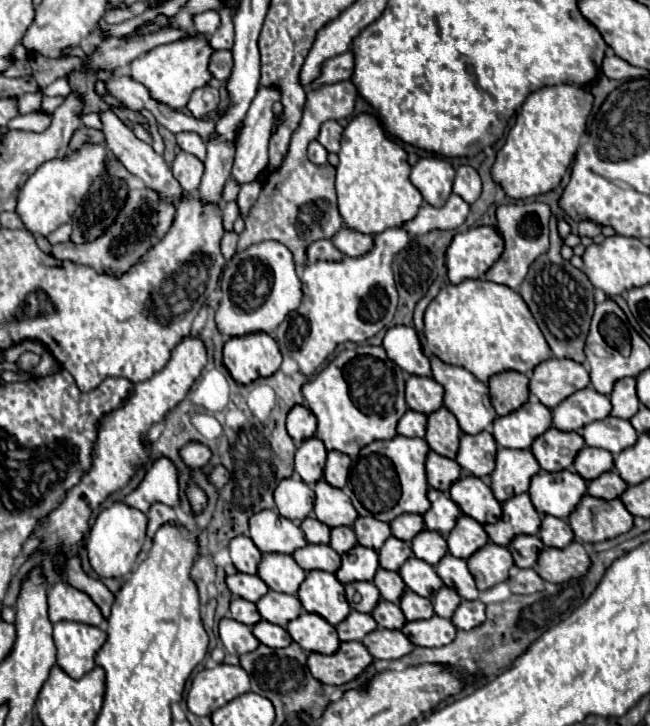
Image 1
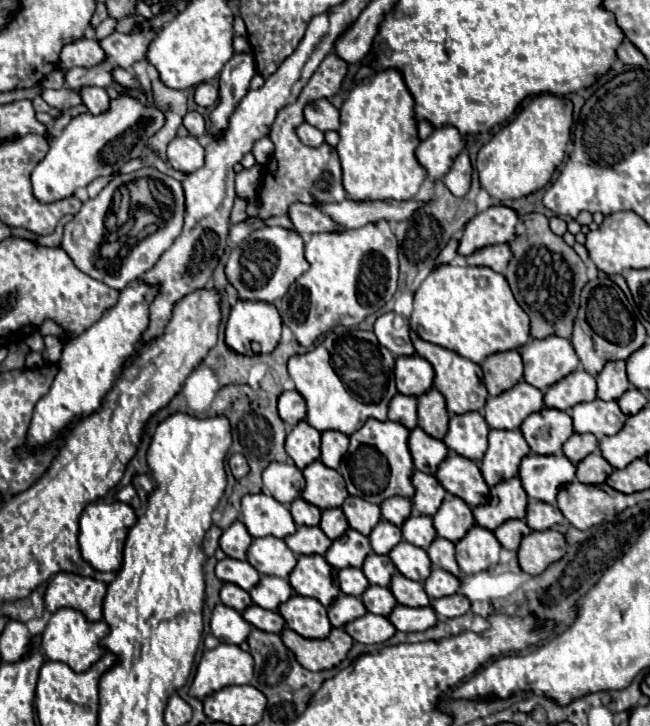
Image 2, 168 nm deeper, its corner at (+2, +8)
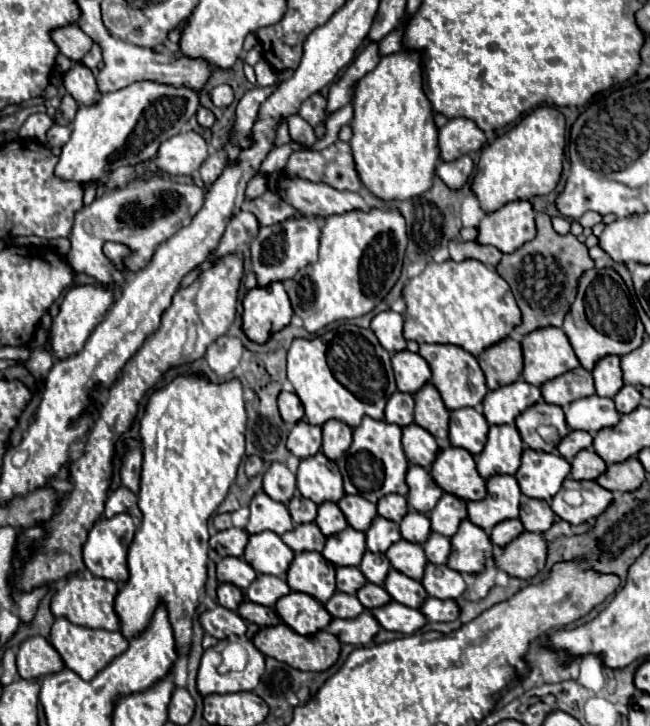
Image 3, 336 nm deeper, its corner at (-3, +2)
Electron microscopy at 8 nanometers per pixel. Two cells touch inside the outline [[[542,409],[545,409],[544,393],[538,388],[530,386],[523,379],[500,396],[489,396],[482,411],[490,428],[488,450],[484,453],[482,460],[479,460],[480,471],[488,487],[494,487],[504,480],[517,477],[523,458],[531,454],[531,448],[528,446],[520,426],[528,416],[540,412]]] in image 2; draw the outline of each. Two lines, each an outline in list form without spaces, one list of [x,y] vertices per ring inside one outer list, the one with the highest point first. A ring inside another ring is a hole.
[[[524,380],[500,396],[489,396],[482,411],[491,430],[519,430],[528,416],[545,409],[544,393]]]
[[[521,429],[511,431],[491,430],[488,435],[488,450],[479,460],[480,471],[488,487],[517,477],[520,463],[531,454],[531,448]]]

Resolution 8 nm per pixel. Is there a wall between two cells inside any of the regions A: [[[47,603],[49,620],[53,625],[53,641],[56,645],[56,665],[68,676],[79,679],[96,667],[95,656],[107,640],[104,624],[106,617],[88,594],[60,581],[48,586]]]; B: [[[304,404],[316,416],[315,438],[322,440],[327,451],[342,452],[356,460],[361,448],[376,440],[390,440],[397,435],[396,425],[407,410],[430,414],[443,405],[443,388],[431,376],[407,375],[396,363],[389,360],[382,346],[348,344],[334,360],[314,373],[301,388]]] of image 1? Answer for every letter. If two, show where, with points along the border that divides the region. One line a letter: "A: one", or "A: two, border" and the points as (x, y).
A: two, border (52, 624), (65, 619), (103, 626)
B: two, border (408, 376), (404, 383), (404, 399), (408, 409)

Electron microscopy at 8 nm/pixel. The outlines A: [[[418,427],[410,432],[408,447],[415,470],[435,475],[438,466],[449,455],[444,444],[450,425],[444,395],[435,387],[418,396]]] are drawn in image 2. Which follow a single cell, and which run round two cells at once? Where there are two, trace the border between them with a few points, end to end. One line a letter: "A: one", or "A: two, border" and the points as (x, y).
A: two, border (418, 427), (421, 427), (433, 438), (442, 441)

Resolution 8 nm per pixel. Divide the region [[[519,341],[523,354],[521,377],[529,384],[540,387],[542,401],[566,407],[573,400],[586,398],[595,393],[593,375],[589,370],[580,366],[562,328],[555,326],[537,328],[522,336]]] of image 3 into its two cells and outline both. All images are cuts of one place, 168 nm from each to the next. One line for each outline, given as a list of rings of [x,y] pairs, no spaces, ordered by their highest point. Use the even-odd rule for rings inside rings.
[[[545,326],[519,339],[523,354],[521,377],[529,384],[541,384],[580,366],[562,328]]]
[[[577,366],[557,378],[547,380],[540,387],[542,401],[566,407],[567,404],[579,398],[595,393],[593,375],[583,366]]]

